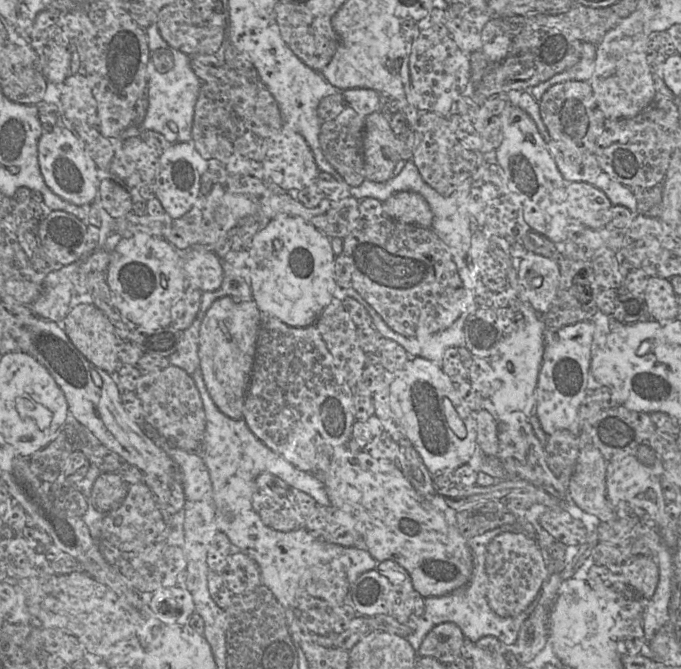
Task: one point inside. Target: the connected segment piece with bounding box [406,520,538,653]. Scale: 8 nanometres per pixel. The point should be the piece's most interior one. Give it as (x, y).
(467, 607)

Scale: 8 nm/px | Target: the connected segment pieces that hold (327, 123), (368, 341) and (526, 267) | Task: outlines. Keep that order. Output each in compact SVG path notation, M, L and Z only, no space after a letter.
M333 92L321 100L317 109L318 117L323 121L321 124L319 143L322 153L328 163L342 176L349 187L359 187L365 180L364 170L364 126L365 116L347 105L340 92Z
M333 298L329 306L319 315L315 325L333 356L336 367L352 389L353 394L354 387L361 379L366 366L373 366L382 372L397 374L411 358L401 345L382 337L373 326L358 328L345 309L343 302L336 298Z
M526 252L517 261L517 278L520 293L538 313L548 310L556 297L559 285L557 261Z

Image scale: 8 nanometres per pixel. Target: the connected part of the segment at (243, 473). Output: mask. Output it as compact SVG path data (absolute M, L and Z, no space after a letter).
M200 367L191 377L199 391L206 417L205 433L198 452L212 483L217 530L226 534L234 547L257 563L262 585L273 593L283 607L290 630L290 624L296 617L295 595L298 583L308 567L339 560L352 585L360 574L374 569L377 560L365 549L326 542L321 537L313 537L303 527L282 532L266 526L252 507L252 496L257 491L255 479L259 474L267 472L278 476L290 489L299 489L309 494L319 505L328 507L331 503L322 478L296 468L273 452L254 435L243 419L231 419L223 414L207 391Z

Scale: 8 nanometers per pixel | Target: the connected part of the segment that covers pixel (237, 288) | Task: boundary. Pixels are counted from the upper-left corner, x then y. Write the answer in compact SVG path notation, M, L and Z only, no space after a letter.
M230 250L224 258L220 260L223 267L223 282L221 287L214 291L216 297L224 295L230 296L236 300L253 301L249 270L249 250Z

